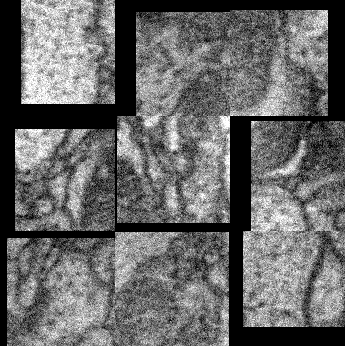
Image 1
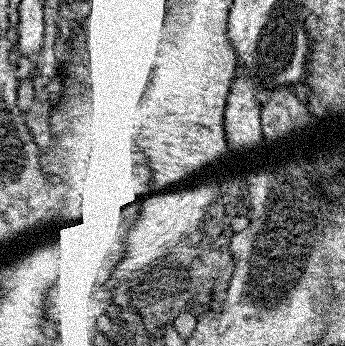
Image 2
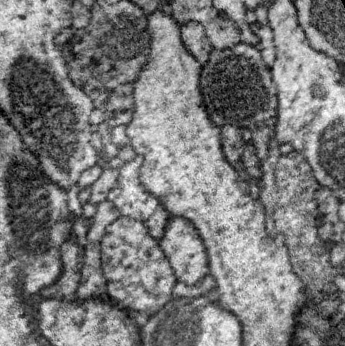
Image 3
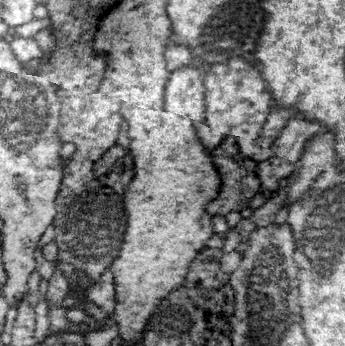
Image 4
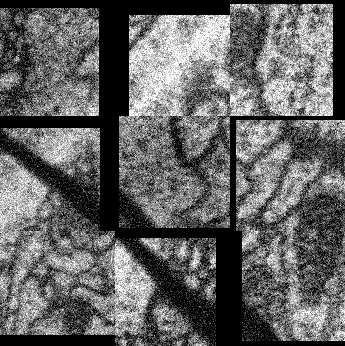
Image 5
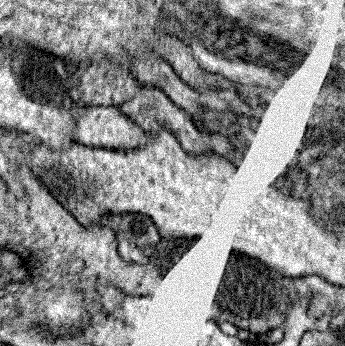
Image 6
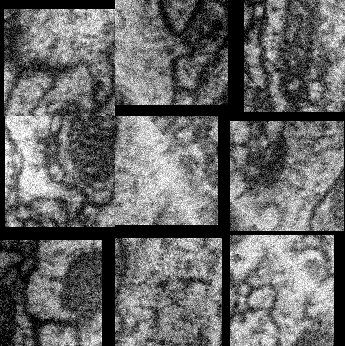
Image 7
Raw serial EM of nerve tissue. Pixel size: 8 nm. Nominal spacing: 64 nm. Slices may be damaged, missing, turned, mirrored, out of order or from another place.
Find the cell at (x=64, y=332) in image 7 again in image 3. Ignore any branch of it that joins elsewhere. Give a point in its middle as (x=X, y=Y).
(x=186, y=254)

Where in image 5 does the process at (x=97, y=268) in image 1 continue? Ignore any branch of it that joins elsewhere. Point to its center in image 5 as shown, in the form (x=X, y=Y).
(x=112, y=262)

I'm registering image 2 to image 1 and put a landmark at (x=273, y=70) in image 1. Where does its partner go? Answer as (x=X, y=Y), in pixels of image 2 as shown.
(x=313, y=261)

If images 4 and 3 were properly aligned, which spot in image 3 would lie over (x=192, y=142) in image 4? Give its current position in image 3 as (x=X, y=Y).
(x=184, y=207)

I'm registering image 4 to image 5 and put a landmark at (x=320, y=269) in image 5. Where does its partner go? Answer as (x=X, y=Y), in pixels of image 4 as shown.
(x=322, y=276)

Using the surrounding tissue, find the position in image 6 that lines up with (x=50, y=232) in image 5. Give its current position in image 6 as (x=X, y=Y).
(x=266, y=345)

